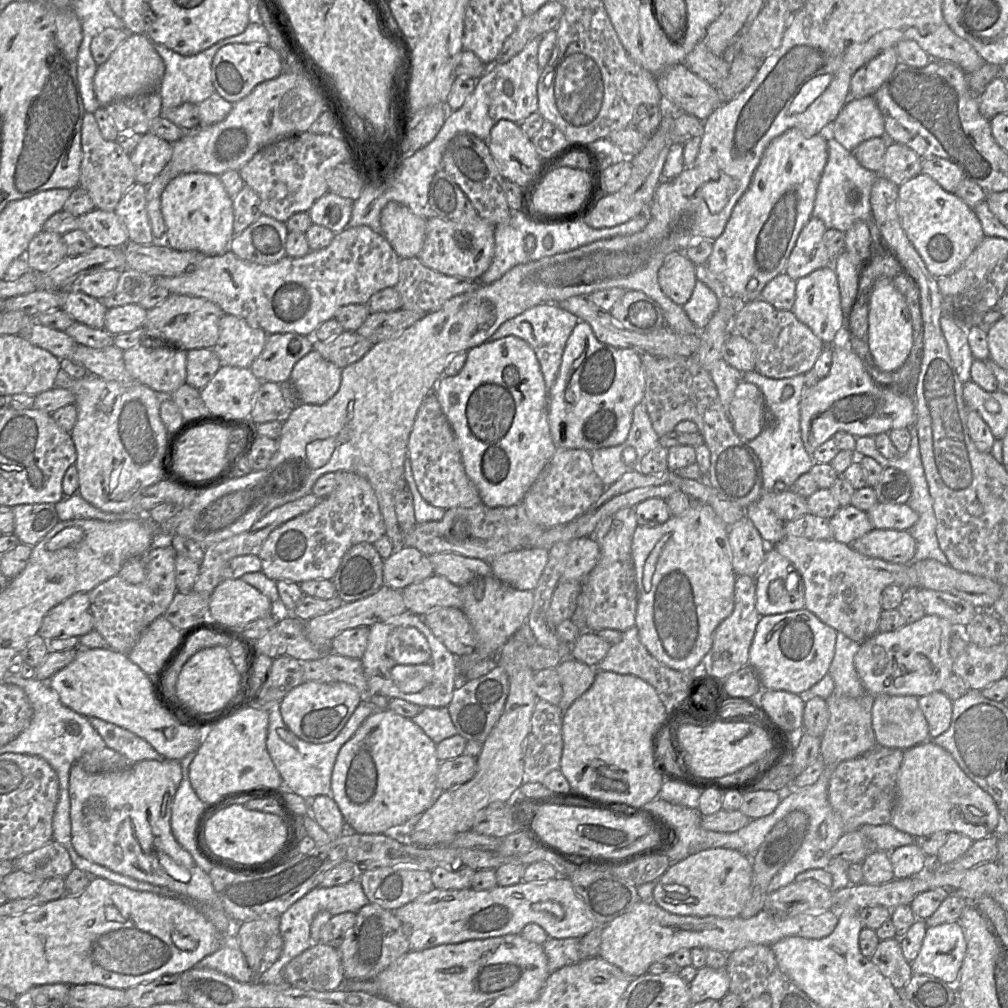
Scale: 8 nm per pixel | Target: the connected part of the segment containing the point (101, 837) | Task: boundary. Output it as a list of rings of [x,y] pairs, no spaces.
[[[142,760],[129,768],[89,773],[74,763],[69,771],[71,842],[75,851],[90,862],[113,872],[166,887],[187,897],[222,909],[221,900],[211,878],[175,839],[170,819],[174,795],[182,780],[180,760]]]

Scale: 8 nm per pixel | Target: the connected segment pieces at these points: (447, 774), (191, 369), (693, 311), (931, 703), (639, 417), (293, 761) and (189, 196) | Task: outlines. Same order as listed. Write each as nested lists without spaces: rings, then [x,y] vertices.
[[[469,755],[440,762],[437,774],[439,791],[446,791],[470,781],[477,772],[477,760]]]
[[[212,348],[188,350],[186,383],[201,390],[211,381],[220,367],[220,359]]]
[[[697,280],[690,299],[683,305],[684,311],[700,331],[718,309],[715,293],[702,281]]]
[[[934,691],[918,698],[919,707],[922,710],[929,728],[931,738],[945,732],[952,719],[952,703],[944,692]]]
[[[644,401],[633,410],[631,428],[626,440],[613,447],[591,452],[592,465],[606,487],[627,472],[638,470],[642,458],[659,444]]]
[[[364,698],[332,741],[314,744],[300,739],[287,727],[281,716],[279,703],[270,704],[265,708],[269,716],[266,748],[270,758],[285,786],[307,800],[312,800],[319,795],[331,794],[332,771],[341,747],[354,735],[364,720],[375,711],[375,708]]]
[[[202,172],[176,176],[162,193],[161,211],[166,225],[163,241],[171,248],[198,251],[205,255],[219,255],[229,250],[230,241],[235,235],[233,198],[219,176]]]

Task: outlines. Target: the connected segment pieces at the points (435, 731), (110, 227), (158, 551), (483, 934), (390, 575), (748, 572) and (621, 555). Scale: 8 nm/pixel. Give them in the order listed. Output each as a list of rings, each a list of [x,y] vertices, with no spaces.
[[[424,707],[412,720],[435,744],[458,733],[448,707]]]
[[[93,209],[78,218],[78,228],[83,230],[96,246],[121,246],[129,241],[128,233],[113,210]]]
[[[172,546],[150,549],[144,555],[146,577],[143,582],[131,584],[116,575],[88,592],[94,629],[106,640],[110,649],[128,654],[144,630],[165,613],[177,593],[177,555]]]
[[[561,876],[539,882],[497,886],[484,891],[433,887],[394,913],[402,923],[412,951],[467,940],[520,934],[530,923],[539,925],[549,938],[554,939],[581,938],[596,926],[593,915],[576,894],[570,879]]]
[[[405,546],[384,560],[384,585],[400,591],[434,574],[429,557],[415,547]]]
[[[747,517],[729,527],[732,566],[737,576],[756,577],[765,560],[768,545]]]
[[[625,507],[604,519],[595,531],[593,537],[600,548],[600,559],[581,589],[586,631],[612,629],[624,632],[636,626],[638,589],[632,540],[637,526],[635,507]]]

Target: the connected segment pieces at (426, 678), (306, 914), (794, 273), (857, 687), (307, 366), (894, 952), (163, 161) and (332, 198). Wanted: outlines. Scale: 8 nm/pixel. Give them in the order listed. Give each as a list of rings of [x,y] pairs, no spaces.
[[[429,663],[401,664],[391,669],[391,678],[405,693],[416,693],[425,688],[433,679],[433,666]]]
[[[354,879],[342,885],[333,887],[316,887],[310,890],[302,898],[293,903],[280,917],[279,934],[283,939],[283,949],[279,958],[269,966],[264,966],[257,975],[256,981],[264,984],[279,984],[283,982],[283,970],[285,966],[296,956],[308,949],[311,944],[311,923],[314,916],[323,910],[332,916],[344,913],[357,913],[363,906],[370,903],[366,897],[358,879]]]
[[[811,216],[801,230],[787,261],[785,273],[794,281],[814,270],[833,265],[833,260],[823,243],[826,227],[822,220]]]
[[[842,632],[836,634],[835,654],[829,667],[829,674],[835,683],[835,693],[857,698],[866,693],[854,665],[854,656],[860,643],[851,640]]]
[[[315,350],[294,365],[290,376],[298,402],[313,405],[328,402],[338,392],[341,381],[342,369]]]
[[[899,939],[881,940],[870,958],[883,976],[902,991],[912,977],[911,964],[903,956]]]
[[[147,132],[130,153],[137,183],[149,185],[171,160],[173,143]]]
[[[328,191],[314,202],[308,211],[312,224],[330,229],[334,233],[344,230],[350,221],[354,201]]]

